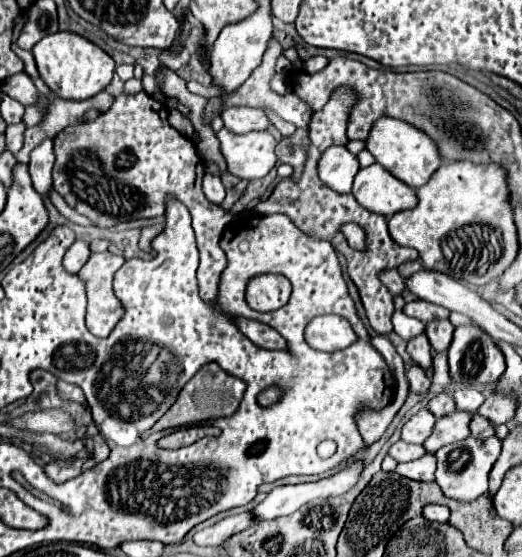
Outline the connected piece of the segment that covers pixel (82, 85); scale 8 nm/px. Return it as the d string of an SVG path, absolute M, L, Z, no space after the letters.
M57 32L47 36L33 46L33 56L43 82L63 100L87 100L99 94L111 82L115 70L115 62L107 52L73 32Z

